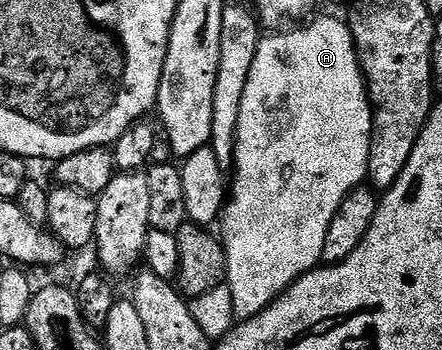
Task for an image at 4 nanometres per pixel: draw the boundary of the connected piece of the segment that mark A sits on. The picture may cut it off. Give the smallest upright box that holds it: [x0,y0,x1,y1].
[223,17,373,322]

